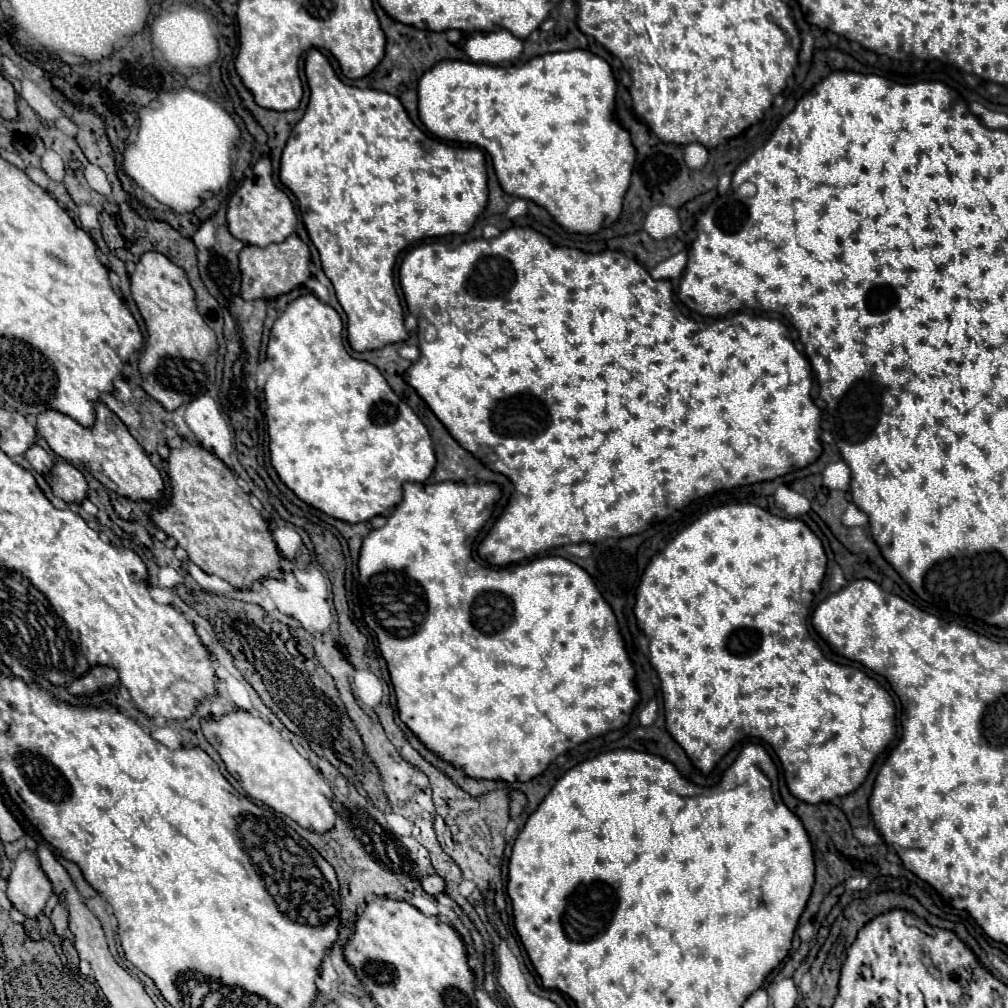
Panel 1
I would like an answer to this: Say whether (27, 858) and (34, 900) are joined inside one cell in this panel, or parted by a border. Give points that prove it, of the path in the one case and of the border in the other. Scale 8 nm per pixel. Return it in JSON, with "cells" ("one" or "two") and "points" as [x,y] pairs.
{"cells":"one","points":[[31,888]]}

